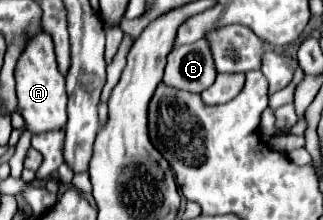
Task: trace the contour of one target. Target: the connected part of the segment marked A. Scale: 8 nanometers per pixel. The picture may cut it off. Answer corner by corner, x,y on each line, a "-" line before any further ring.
42,32
38,36
34,36
24,52
18,58
16,70
16,92
18,92
18,108
20,114
26,120
26,128
32,134
40,134
40,132
48,132
48,130
58,130
66,124
66,90
64,90
64,74
58,70
56,64
56,56
54,56
54,42
52,38

